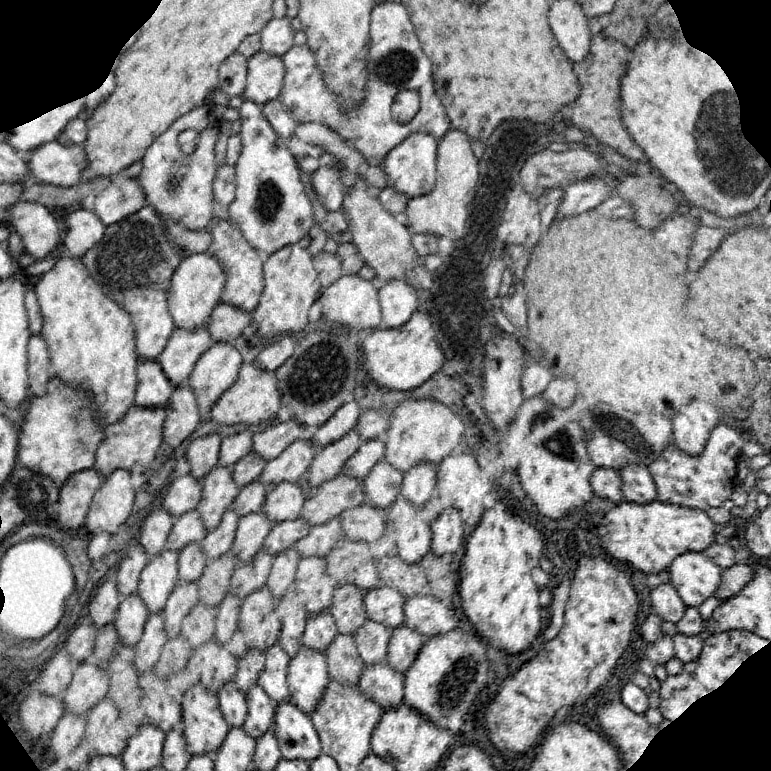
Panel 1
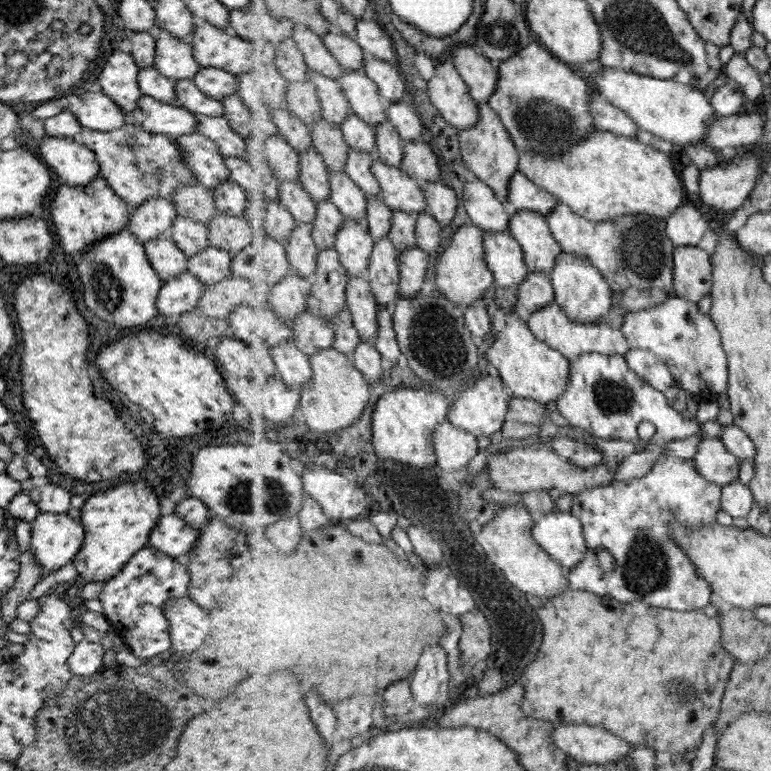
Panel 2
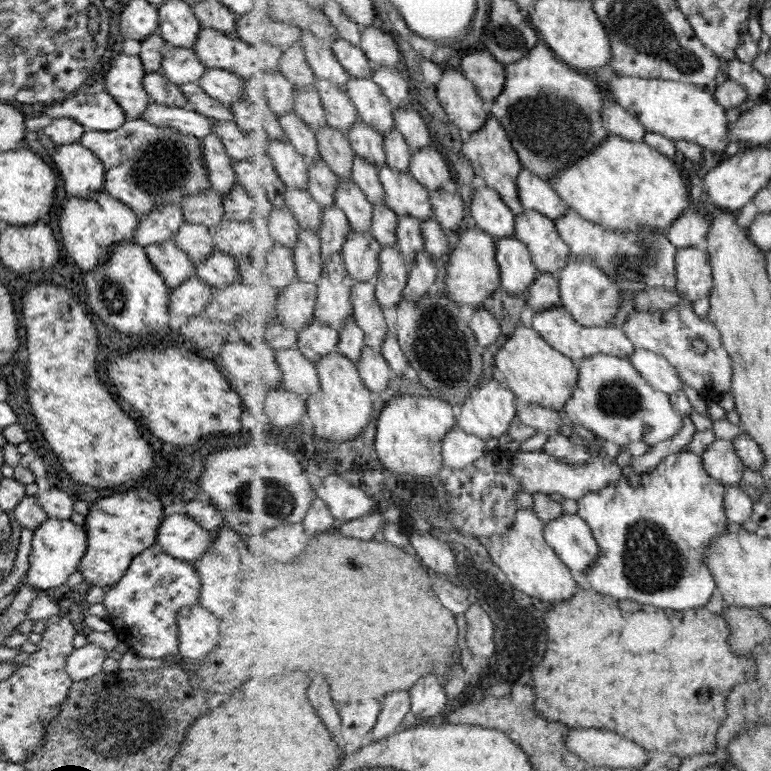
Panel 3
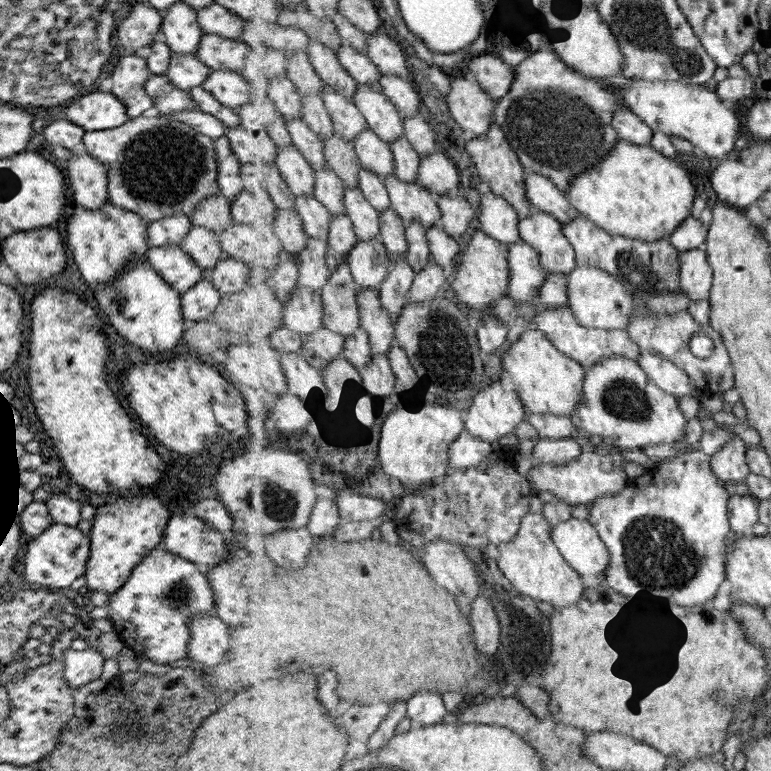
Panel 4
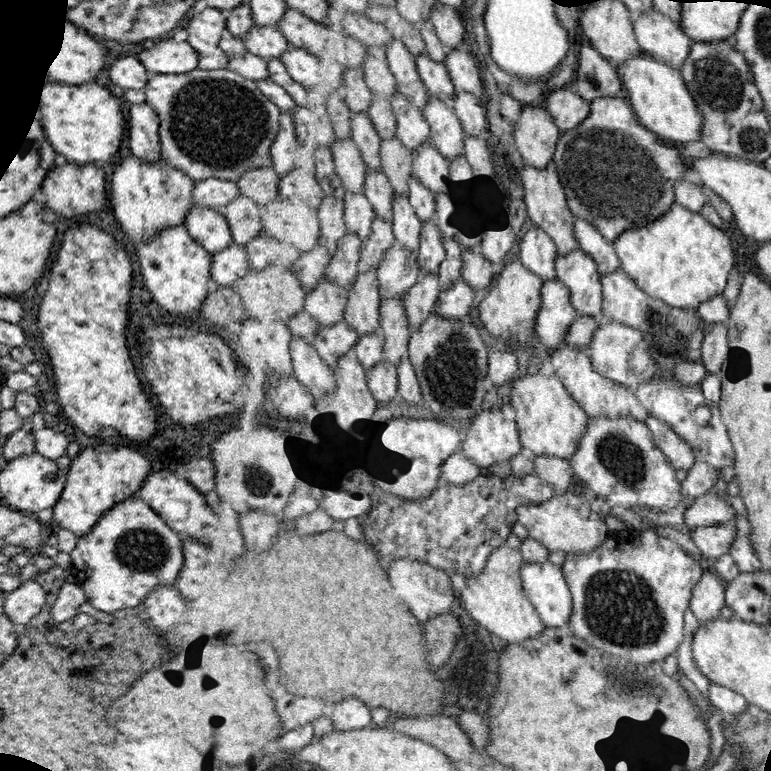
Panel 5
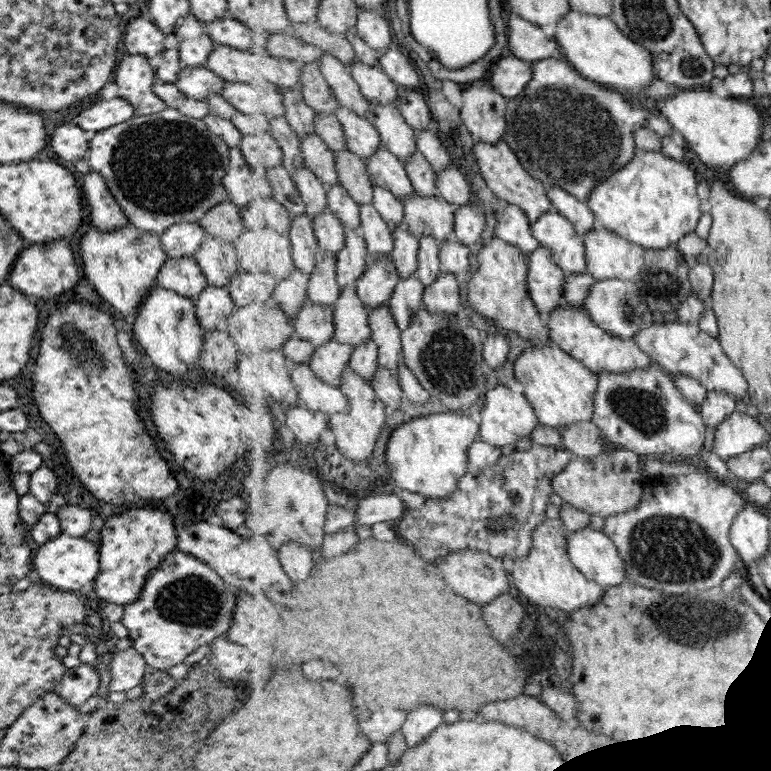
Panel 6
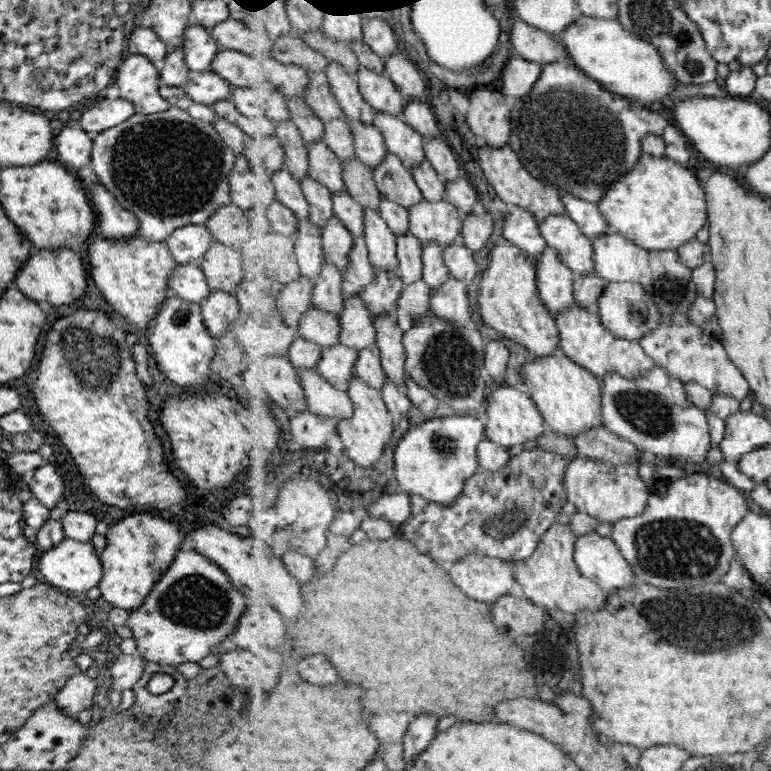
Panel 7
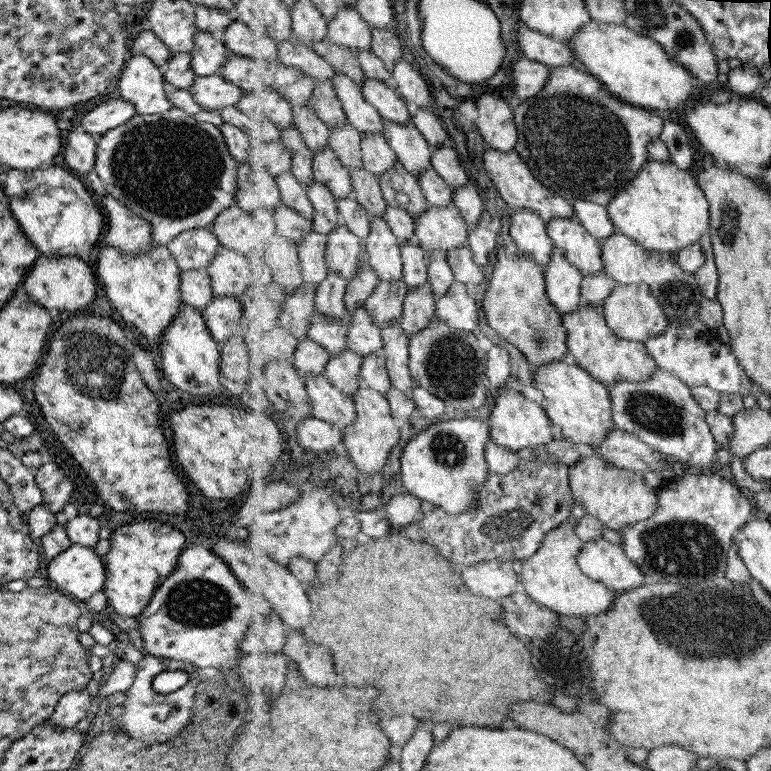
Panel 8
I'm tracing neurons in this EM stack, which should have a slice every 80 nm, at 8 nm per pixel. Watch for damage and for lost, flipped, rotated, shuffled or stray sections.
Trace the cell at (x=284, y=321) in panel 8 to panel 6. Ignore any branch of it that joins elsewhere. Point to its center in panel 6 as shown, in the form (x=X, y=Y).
(x=290, y=295)

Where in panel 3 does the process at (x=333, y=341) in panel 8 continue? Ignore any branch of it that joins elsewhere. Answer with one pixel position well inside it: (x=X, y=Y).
(x=298, y=304)

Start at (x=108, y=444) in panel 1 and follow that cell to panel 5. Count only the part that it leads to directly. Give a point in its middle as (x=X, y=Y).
(x=546, y=200)

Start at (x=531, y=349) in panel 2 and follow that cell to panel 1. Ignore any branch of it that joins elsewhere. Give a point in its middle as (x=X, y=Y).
(x=289, y=284)

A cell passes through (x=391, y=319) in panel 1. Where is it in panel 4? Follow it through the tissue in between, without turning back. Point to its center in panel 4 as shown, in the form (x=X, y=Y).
(x=468, y=452)

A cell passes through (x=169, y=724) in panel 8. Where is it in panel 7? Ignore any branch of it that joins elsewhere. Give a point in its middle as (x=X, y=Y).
(x=152, y=709)

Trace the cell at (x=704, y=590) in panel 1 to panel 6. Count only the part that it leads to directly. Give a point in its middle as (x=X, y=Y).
(x=64, y=562)

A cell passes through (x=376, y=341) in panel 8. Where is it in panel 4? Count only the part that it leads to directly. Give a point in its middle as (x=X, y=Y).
(x=341, y=295)

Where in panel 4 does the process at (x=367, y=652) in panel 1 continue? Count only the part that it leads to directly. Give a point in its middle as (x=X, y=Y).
(x=202, y=246)

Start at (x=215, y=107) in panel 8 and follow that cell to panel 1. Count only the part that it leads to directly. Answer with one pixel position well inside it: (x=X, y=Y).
(x=236, y=755)

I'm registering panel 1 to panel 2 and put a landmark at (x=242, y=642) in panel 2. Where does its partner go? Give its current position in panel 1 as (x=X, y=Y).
(x=678, y=358)

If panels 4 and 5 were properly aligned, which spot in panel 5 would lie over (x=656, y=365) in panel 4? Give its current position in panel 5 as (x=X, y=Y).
(x=654, y=425)

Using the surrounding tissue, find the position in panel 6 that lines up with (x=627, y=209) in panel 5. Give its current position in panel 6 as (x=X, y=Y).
(x=582, y=160)

